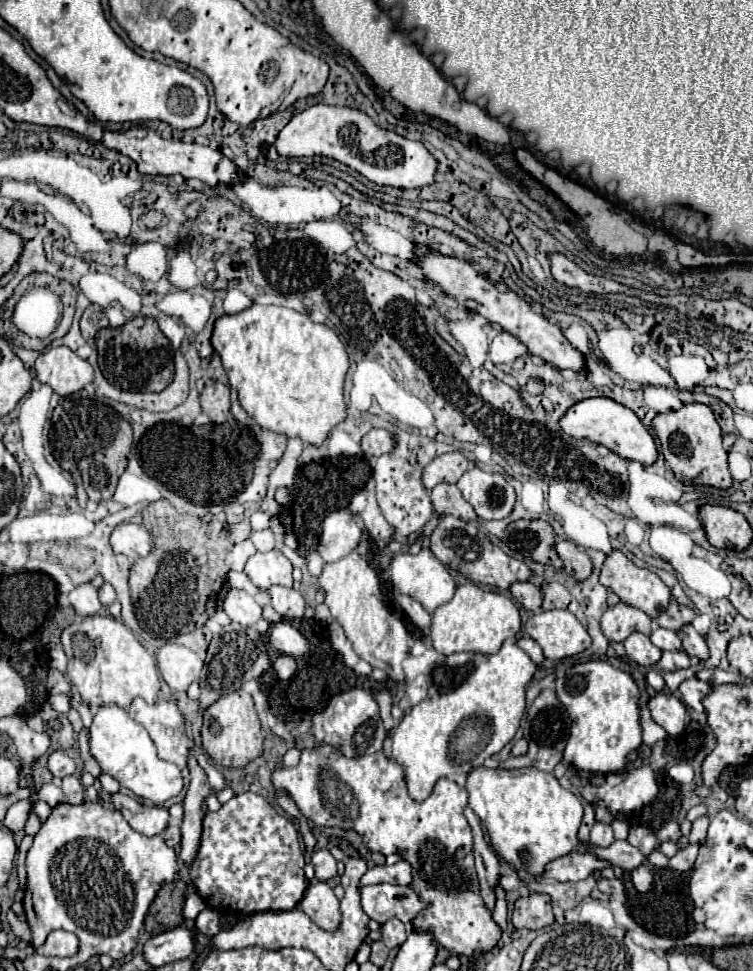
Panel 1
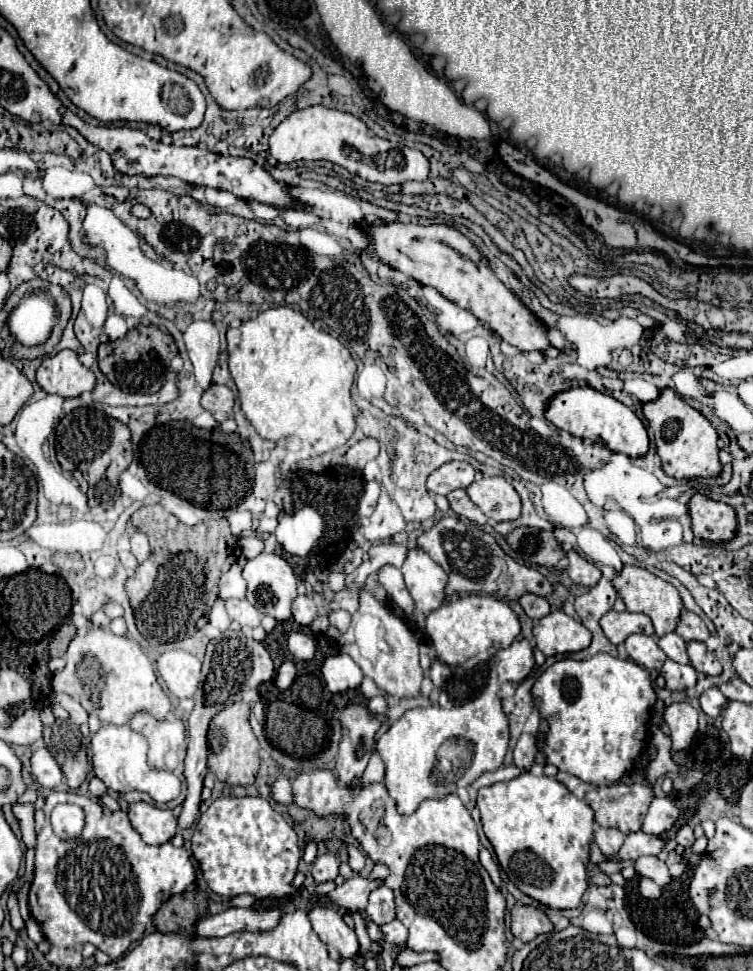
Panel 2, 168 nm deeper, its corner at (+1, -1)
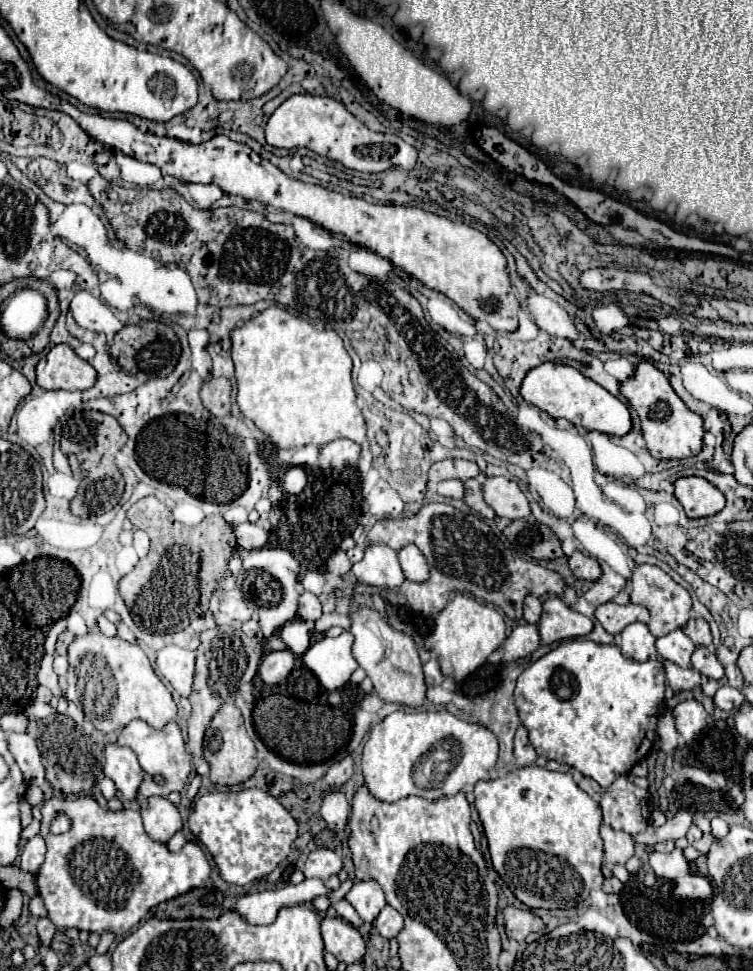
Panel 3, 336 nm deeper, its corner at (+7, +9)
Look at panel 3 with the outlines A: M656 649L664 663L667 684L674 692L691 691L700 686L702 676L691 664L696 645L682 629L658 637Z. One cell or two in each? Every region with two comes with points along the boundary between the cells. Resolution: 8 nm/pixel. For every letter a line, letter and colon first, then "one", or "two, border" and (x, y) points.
A: two, border (663, 660), (666, 659), (680, 666), (691, 667)

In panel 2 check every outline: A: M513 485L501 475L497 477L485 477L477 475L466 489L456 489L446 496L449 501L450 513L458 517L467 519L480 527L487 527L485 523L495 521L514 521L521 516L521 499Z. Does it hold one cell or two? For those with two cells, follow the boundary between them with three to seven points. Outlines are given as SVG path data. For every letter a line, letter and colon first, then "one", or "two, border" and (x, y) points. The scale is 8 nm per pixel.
A: two, border (465, 489), (464, 491), (468, 498), (491, 522)

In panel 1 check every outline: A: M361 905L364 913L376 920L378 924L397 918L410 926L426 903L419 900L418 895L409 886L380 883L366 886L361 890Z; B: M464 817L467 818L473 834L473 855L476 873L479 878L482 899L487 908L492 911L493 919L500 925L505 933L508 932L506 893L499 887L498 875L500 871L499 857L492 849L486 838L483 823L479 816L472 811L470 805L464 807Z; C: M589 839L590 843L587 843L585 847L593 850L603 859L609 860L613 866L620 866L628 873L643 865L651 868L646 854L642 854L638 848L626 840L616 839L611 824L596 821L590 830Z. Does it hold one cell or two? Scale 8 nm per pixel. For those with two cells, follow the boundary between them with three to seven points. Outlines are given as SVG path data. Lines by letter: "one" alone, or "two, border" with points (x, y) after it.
A: one
B: two, border (497, 879), (494, 885), (495, 900), (492, 911)
C: two, border (616, 839), (606, 847), (595, 846), (590, 843)

